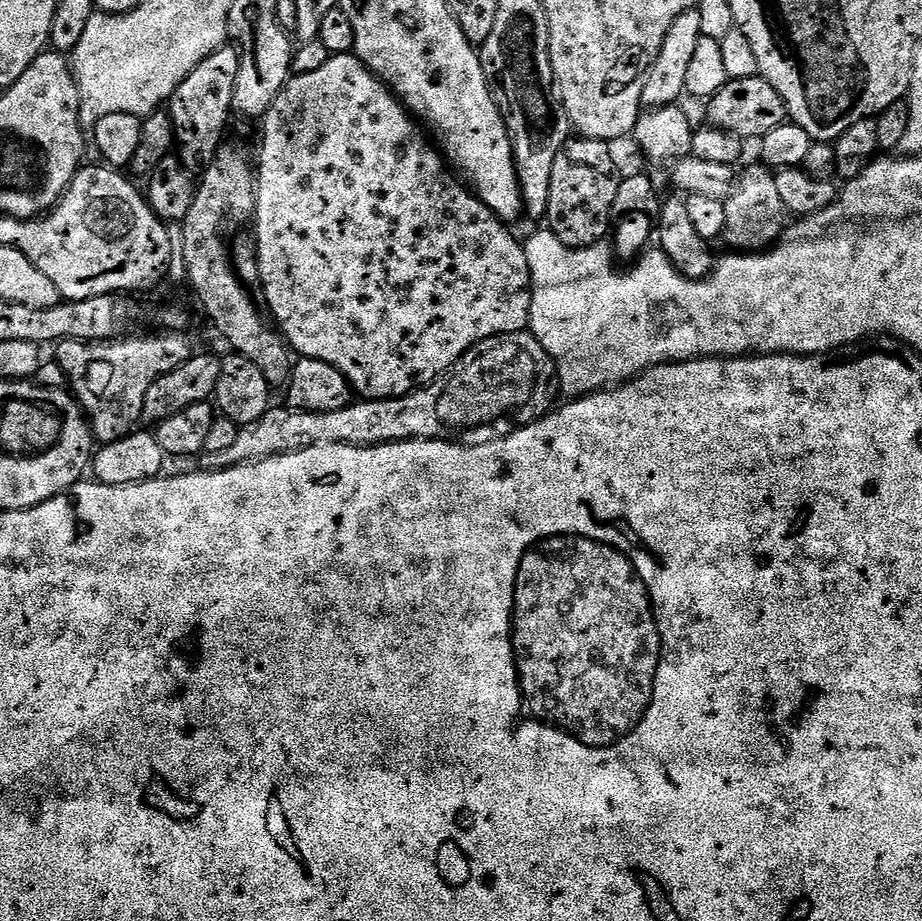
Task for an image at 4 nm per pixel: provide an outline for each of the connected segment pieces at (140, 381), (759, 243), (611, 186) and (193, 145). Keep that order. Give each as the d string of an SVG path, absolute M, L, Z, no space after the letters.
M168 332L160 334L164 336L132 336L125 335L123 338L114 340L61 340L55 345L54 359L62 366L62 370L68 379L67 387L70 389L84 415L88 417L93 437L100 444L109 444L118 438L128 436L141 423L144 414L144 403L146 402L146 390L162 378L162 374L170 374L178 366L182 366L192 359L194 349L187 340L187 335L179 332Z
M755 162L745 172L739 173L726 206L726 230L722 237L723 243L728 243L729 249L740 254L755 254L771 249L779 240L786 227L784 203L778 195L778 182L773 169L763 163Z
M583 138L569 139L562 146L558 158L554 158L554 171L550 173L550 202L546 217L547 231L553 232L568 248L589 248L601 243L610 232L610 221L613 219L615 195L618 194L621 177L616 176L616 160L612 157L609 141L585 140Z
M235 47L219 48L206 57L178 86L170 101L172 131L178 155L189 166L207 166L215 159L221 144L225 143L224 127L228 124L228 115L233 115L232 99L234 86L240 69L240 54Z

